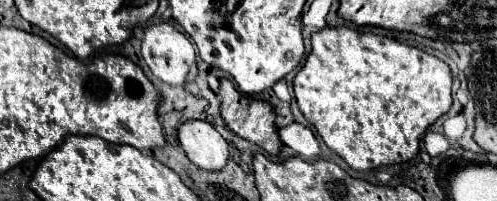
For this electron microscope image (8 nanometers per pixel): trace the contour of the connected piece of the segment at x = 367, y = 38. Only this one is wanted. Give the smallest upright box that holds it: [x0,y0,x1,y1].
[294,26,452,170]

